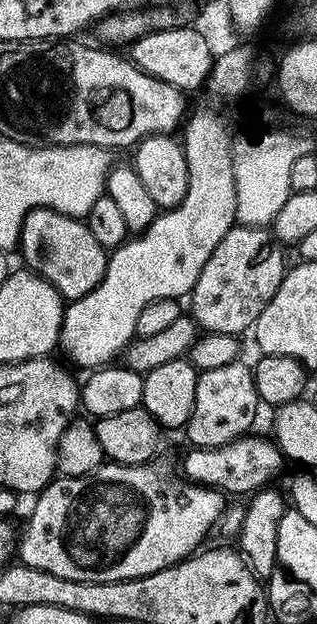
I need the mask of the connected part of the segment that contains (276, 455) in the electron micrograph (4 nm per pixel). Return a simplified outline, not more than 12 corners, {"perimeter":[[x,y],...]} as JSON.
{"perimeter":[[243,435],[190,449],[184,475],[228,495],[258,491],[285,463],[276,441]]}

